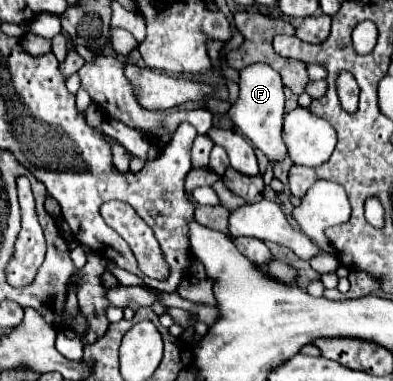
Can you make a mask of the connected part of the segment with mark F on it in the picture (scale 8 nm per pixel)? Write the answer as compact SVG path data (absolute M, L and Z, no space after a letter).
M262 63L246 67L240 71L240 95L238 101L230 107L228 117L232 119L234 127L246 135L254 147L258 147L268 161L282 163L288 155L288 149L282 141L282 119L284 119L284 93L280 75Z

